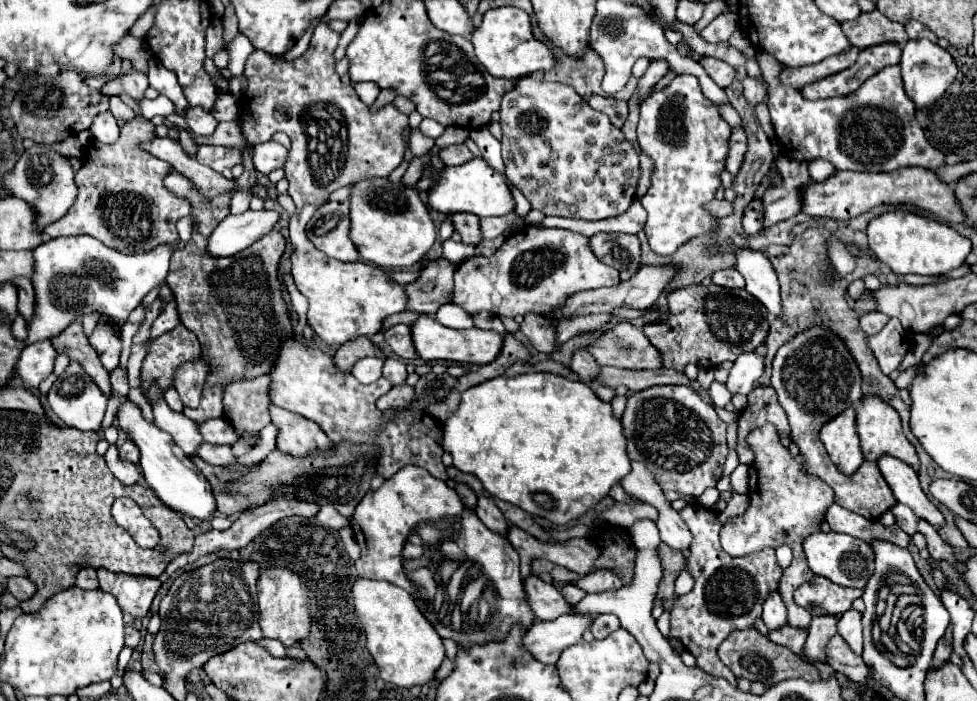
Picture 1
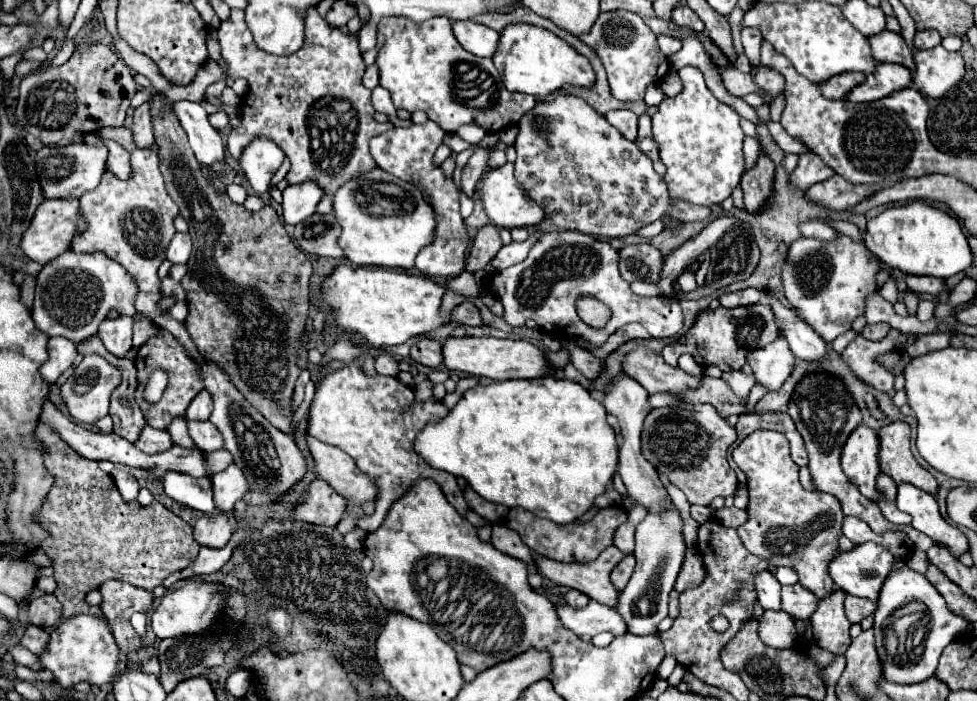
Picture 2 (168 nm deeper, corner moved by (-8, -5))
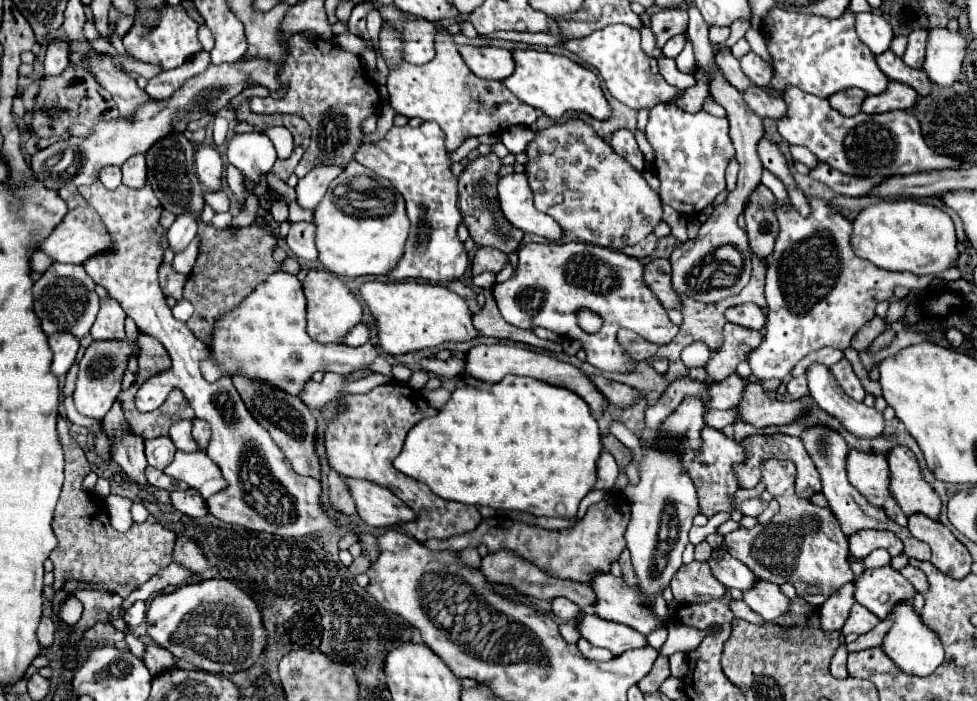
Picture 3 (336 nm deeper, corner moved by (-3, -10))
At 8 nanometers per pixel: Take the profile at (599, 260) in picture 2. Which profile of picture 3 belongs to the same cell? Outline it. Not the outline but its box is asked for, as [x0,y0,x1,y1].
[492,242,676,372]

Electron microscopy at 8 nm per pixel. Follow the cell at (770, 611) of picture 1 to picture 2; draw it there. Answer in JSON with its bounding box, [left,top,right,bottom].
[755,573,781,611]

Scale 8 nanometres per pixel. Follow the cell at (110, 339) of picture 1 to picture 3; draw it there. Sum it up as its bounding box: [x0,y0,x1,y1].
[90,298,126,340]

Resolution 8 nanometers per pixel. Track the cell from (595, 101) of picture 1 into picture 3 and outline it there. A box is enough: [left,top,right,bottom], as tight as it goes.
[610,130,644,172]

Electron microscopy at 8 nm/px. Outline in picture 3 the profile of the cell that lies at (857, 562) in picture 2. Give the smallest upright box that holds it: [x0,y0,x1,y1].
[854,566,916,620]

